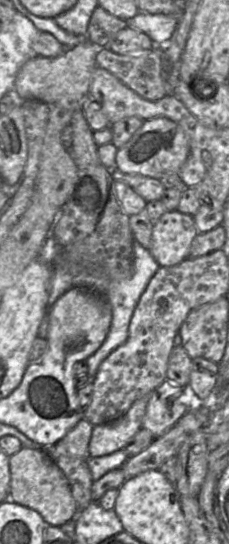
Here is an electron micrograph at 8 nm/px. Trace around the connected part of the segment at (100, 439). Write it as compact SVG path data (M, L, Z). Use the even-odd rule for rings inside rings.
M149 395L136 400L119 419L93 426L89 456L100 457L124 449L129 440L142 428Z

